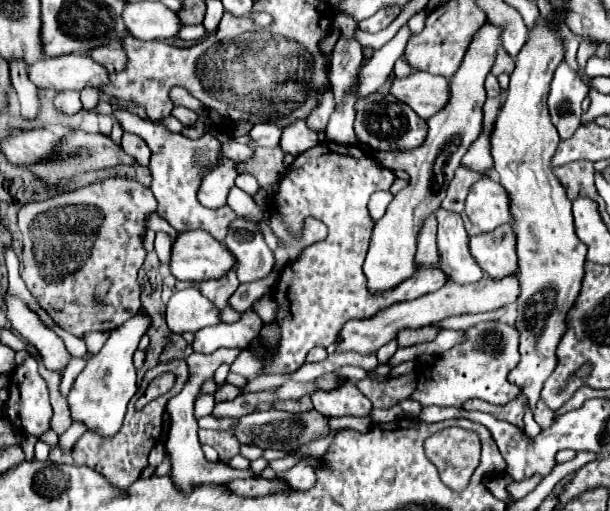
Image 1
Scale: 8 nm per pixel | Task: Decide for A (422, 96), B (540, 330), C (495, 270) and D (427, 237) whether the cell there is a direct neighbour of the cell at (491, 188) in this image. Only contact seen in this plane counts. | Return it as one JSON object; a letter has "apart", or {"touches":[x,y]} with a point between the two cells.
{"A":"apart","B":{"touches":[507,196]},"C":{"touches":[494,229]},"D":"apart"}

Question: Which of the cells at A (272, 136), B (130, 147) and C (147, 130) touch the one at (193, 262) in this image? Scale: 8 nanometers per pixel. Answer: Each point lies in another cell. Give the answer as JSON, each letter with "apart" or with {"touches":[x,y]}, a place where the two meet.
{"A":"apart","B":"apart","C":{"touches":[207,232]}}

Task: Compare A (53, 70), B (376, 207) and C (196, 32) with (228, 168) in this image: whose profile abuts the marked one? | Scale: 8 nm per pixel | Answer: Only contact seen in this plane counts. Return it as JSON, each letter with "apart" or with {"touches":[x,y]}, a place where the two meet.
{"A":"apart","B":"apart","C":"apart"}

